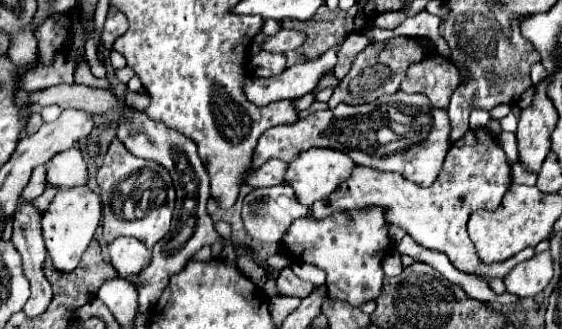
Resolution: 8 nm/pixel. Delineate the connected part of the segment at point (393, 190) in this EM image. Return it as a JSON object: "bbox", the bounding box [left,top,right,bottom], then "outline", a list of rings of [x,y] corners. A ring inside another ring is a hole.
{"bbox":[312,128,534,282],"outline":[[[470,128],[458,142],[452,144],[448,156],[446,156],[446,162],[442,166],[442,172],[440,176],[436,178],[436,182],[428,188],[420,188],[416,186],[414,182],[394,174],[394,172],[380,172],[380,170],[372,170],[372,168],[364,168],[364,166],[358,166],[352,176],[340,184],[342,188],[338,188],[336,192],[332,192],[324,206],[316,206],[316,212],[312,214],[318,214],[318,218],[324,218],[324,216],[330,216],[334,212],[348,212],[348,210],[362,210],[362,208],[368,208],[368,206],[380,206],[384,208],[384,216],[386,216],[386,222],[388,224],[394,224],[394,226],[400,226],[408,236],[412,236],[414,242],[418,242],[420,246],[428,248],[428,250],[438,250],[438,252],[444,252],[448,256],[448,260],[454,264],[454,268],[458,268],[460,272],[464,274],[470,274],[470,276],[476,276],[484,282],[490,282],[492,278],[504,278],[510,274],[510,270],[518,264],[518,262],[524,262],[528,258],[534,256],[534,248],[526,248],[522,252],[518,252],[516,256],[512,256],[510,260],[504,260],[502,264],[482,264],[478,260],[478,254],[476,254],[476,248],[466,232],[466,222],[470,218],[472,212],[480,210],[480,208],[496,208],[502,200],[502,196],[506,194],[506,190],[510,188],[512,184],[512,174],[510,174],[510,162],[504,154],[504,150],[500,148],[498,140],[486,130],[486,128]]]}

